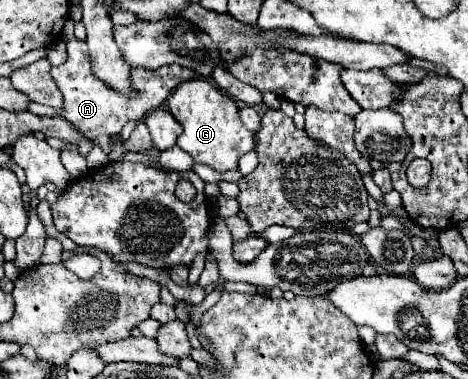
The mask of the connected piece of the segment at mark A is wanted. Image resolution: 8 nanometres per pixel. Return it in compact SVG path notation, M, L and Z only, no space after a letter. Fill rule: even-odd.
M67 19L65 29L63 29L63 41L67 45L67 61L59 67L51 67L51 77L65 95L65 111L61 113L79 133L83 133L89 139L97 139L99 135L119 135L123 125L127 121L141 121L147 117L149 111L159 109L165 99L171 95L171 91L177 87L177 83L193 79L195 71L185 69L181 65L165 65L155 71L141 69L141 67L131 67L131 85L133 91L137 93L135 97L125 97L123 93L117 93L115 89L109 89L109 85L103 85L101 79L97 79L91 71L91 61L89 61L89 49L85 41L79 41L73 35L73 19Z

